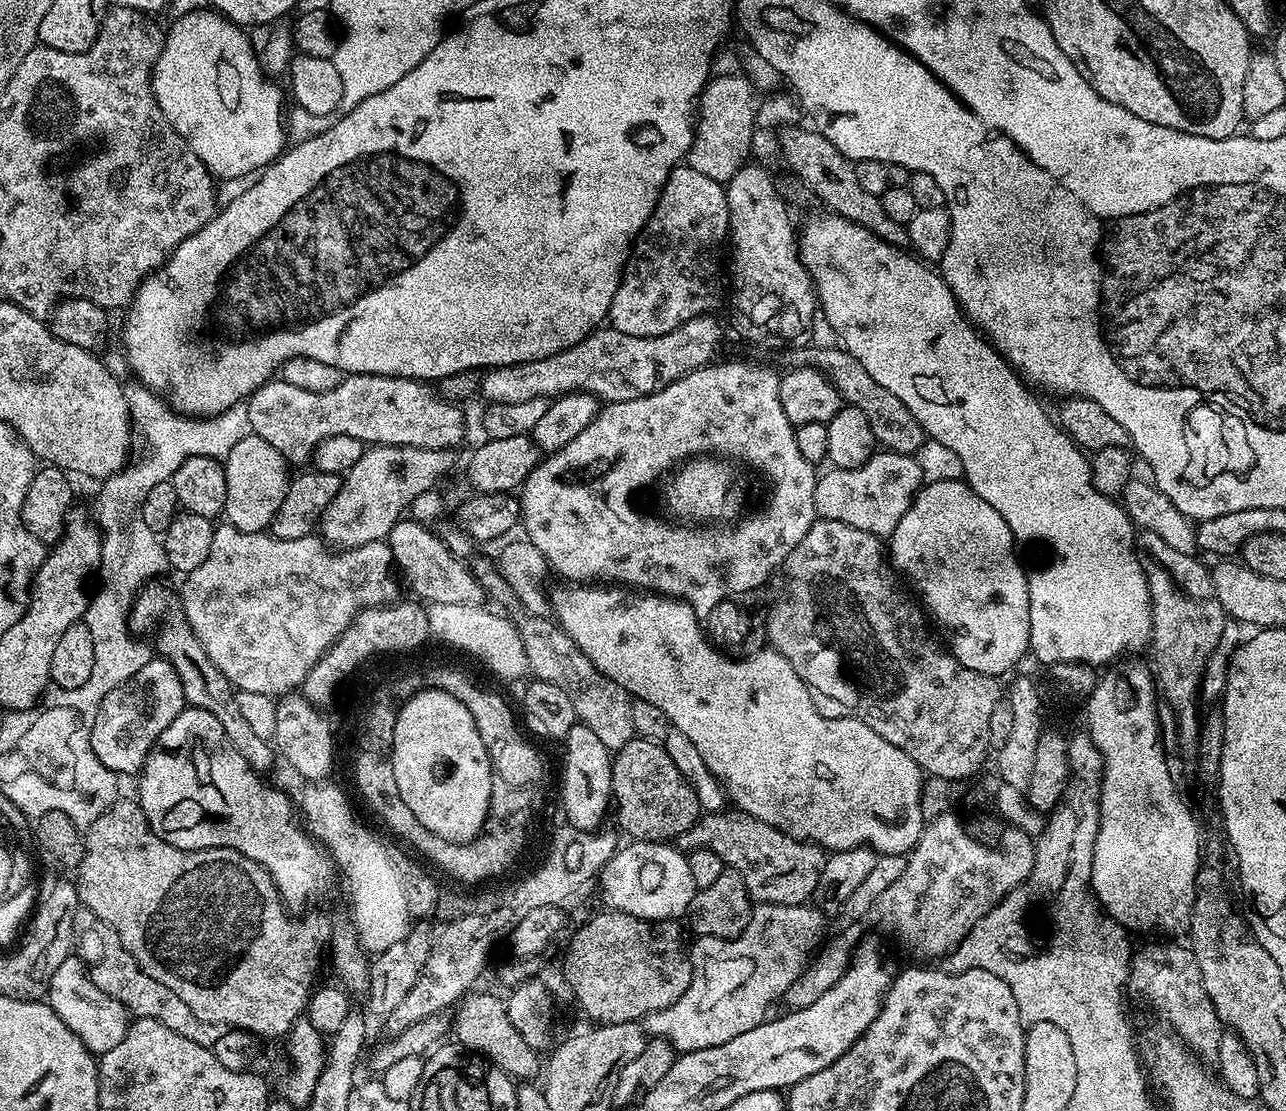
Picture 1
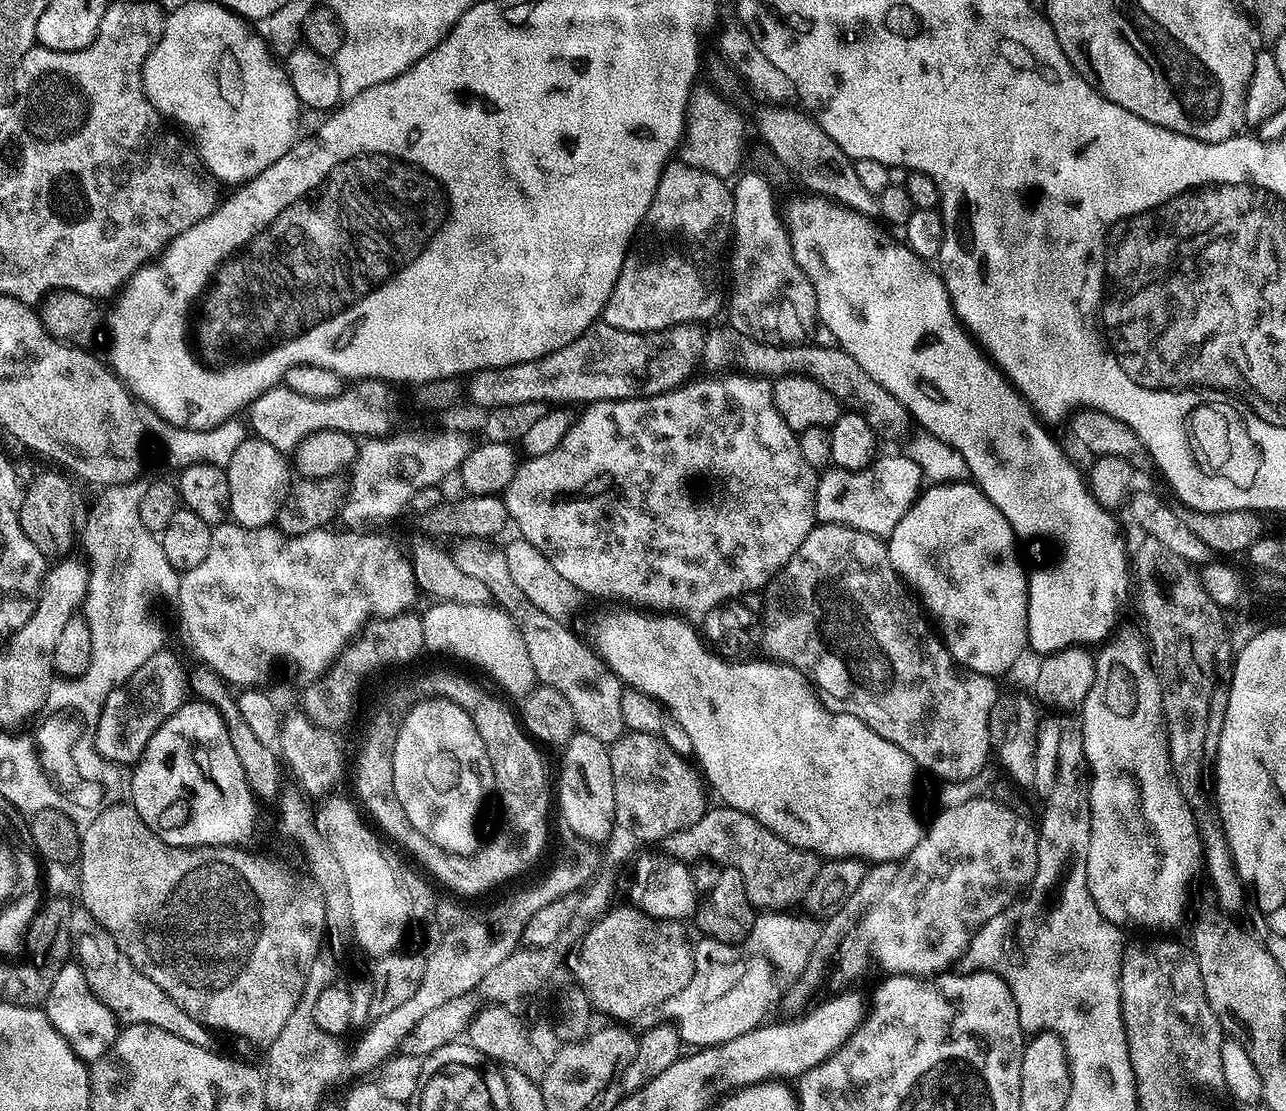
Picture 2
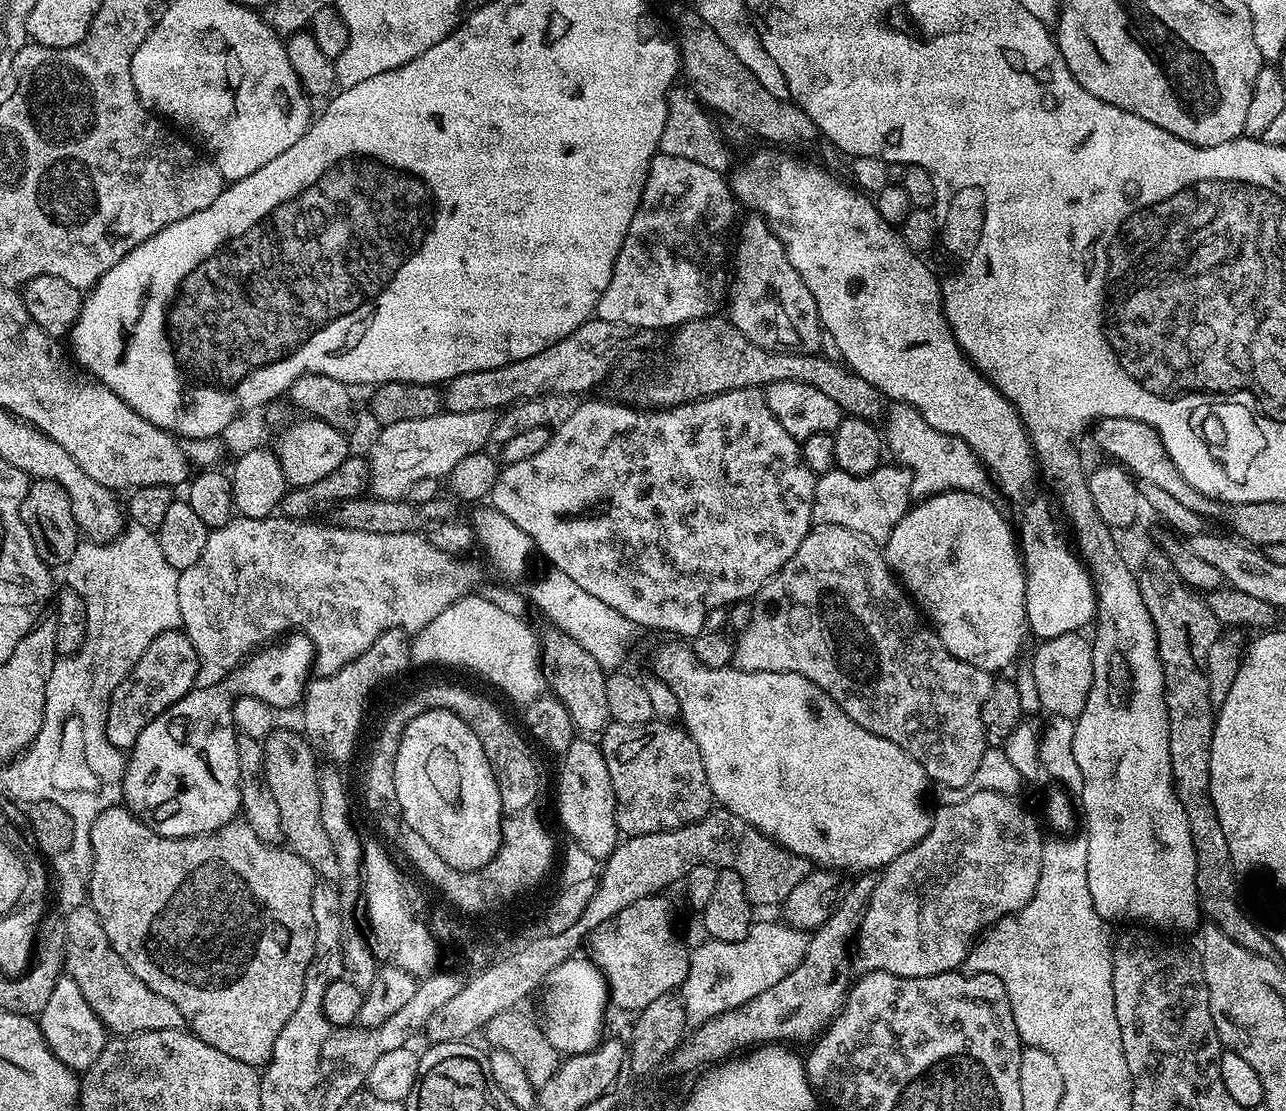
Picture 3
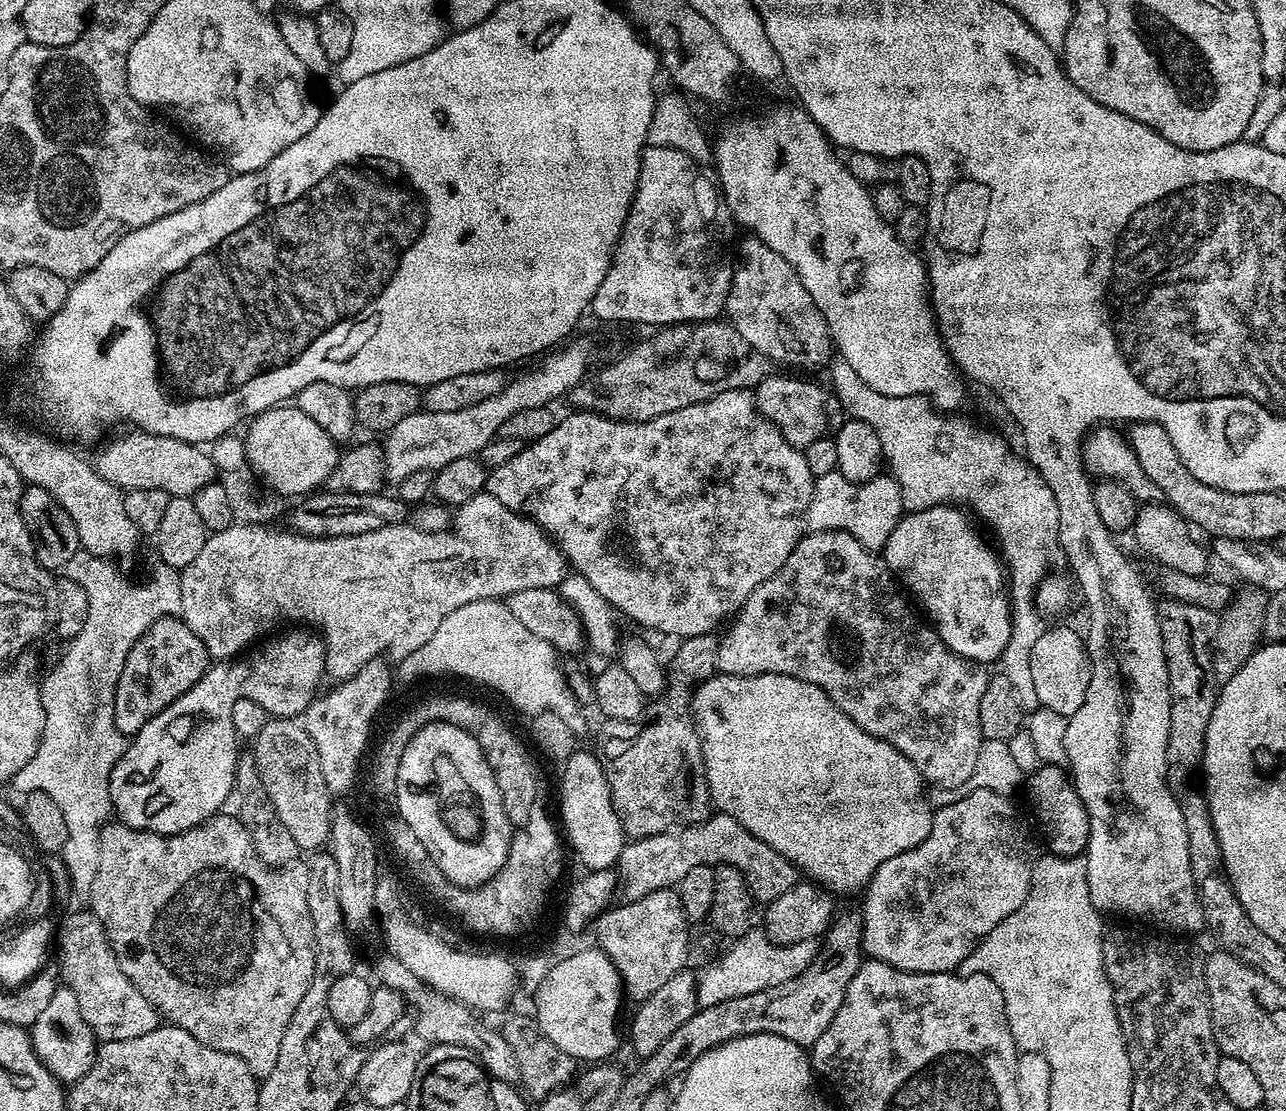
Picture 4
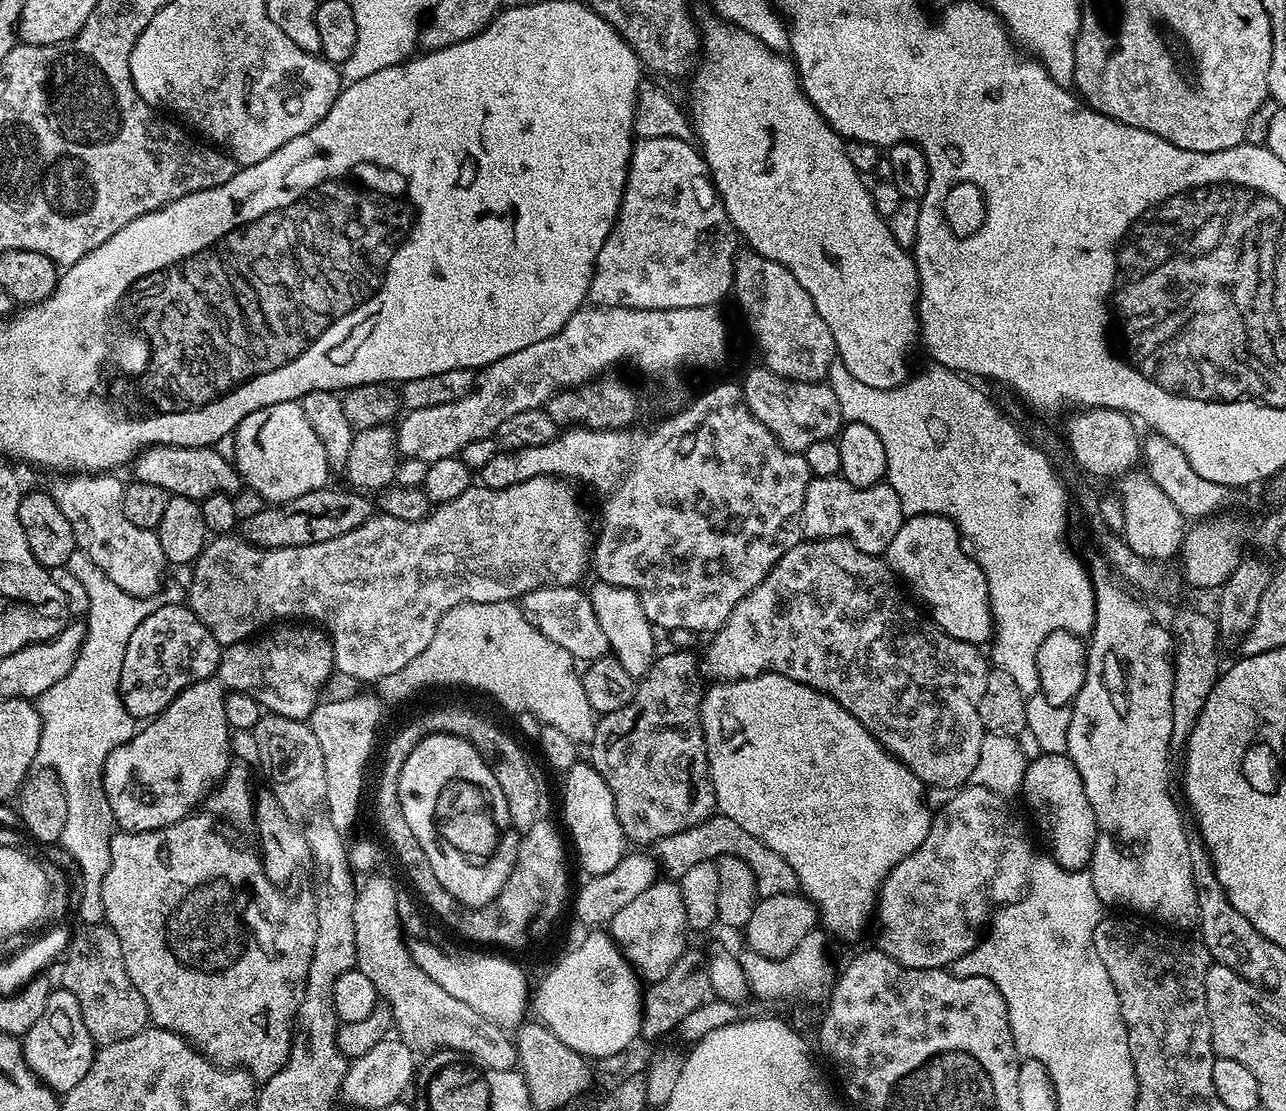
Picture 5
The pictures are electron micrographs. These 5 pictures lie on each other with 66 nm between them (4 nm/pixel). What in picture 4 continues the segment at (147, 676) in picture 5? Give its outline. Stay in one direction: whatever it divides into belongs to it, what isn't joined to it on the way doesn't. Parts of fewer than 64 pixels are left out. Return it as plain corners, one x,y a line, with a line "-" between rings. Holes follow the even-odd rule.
163,616
146,630
134,644
134,650
126,658
126,666
122,666
122,674
118,678
118,686
114,694
114,714
118,730
131,738
150,722
166,706
170,706
194,682
204,677
204,673
210,667
210,657
202,638
186,626
186,622
180,616

